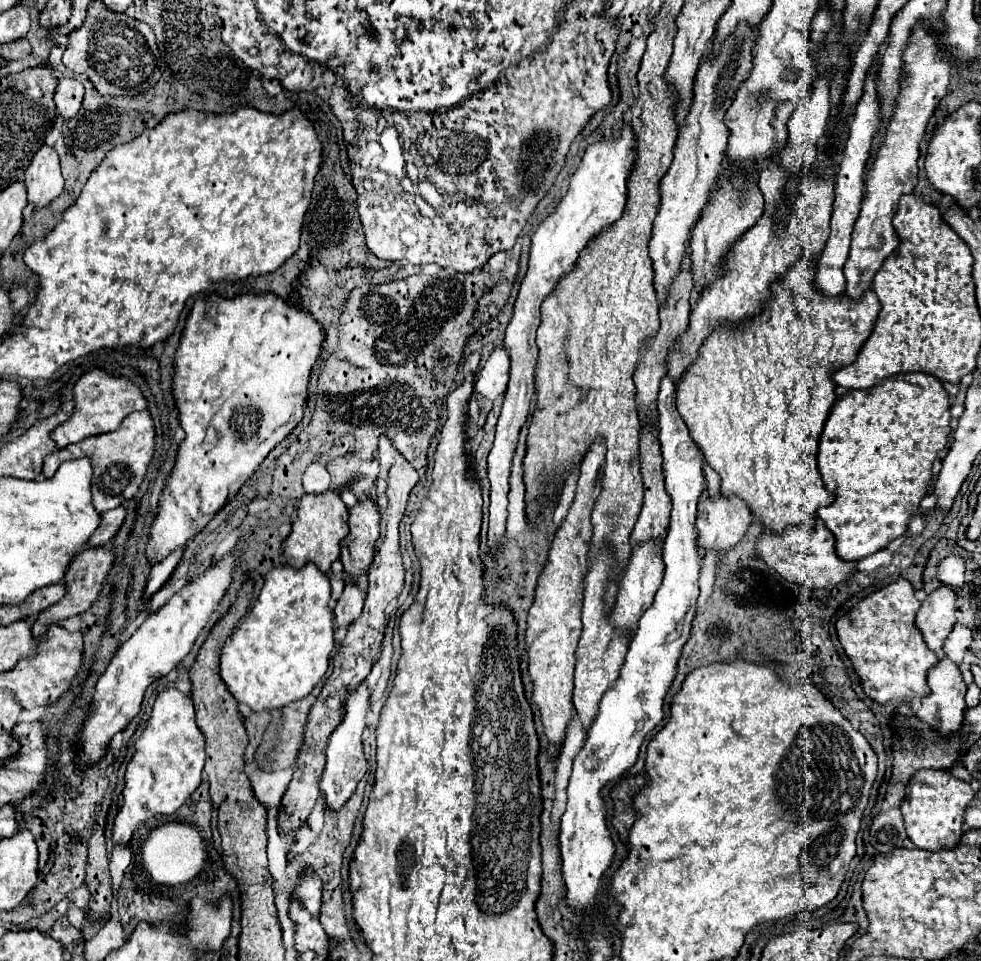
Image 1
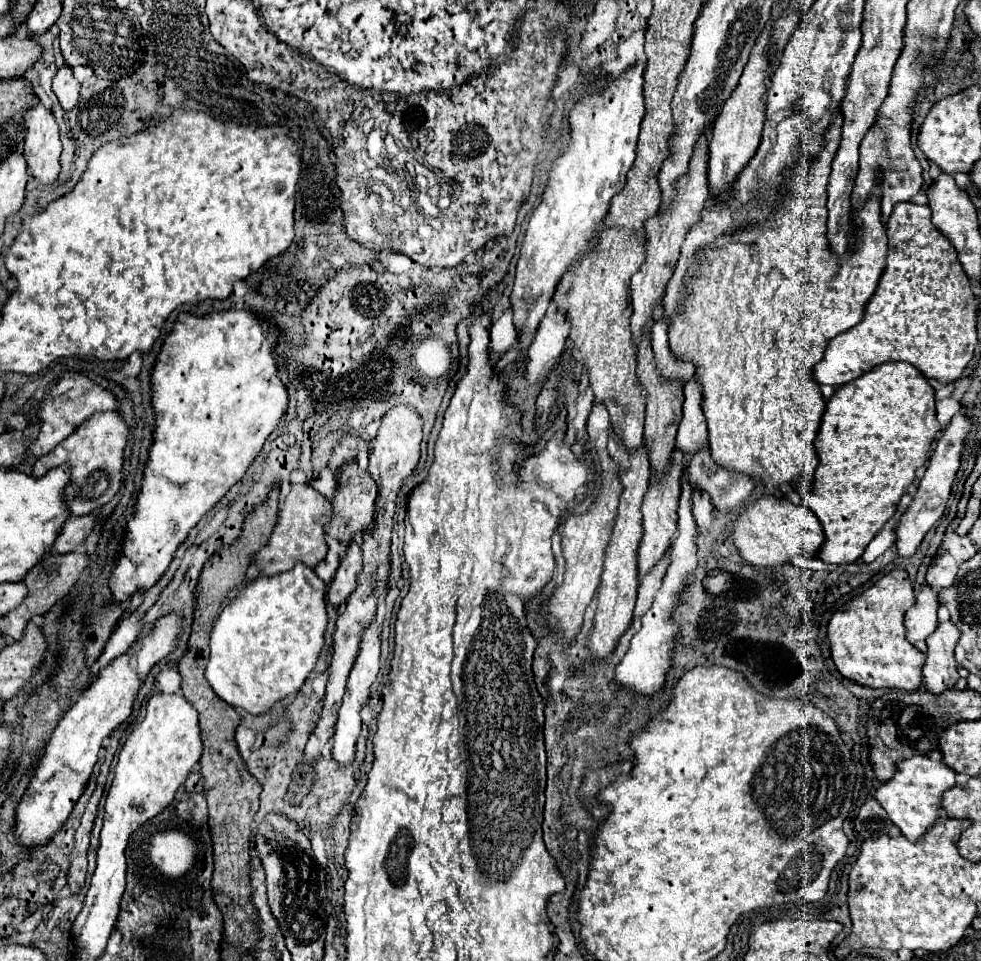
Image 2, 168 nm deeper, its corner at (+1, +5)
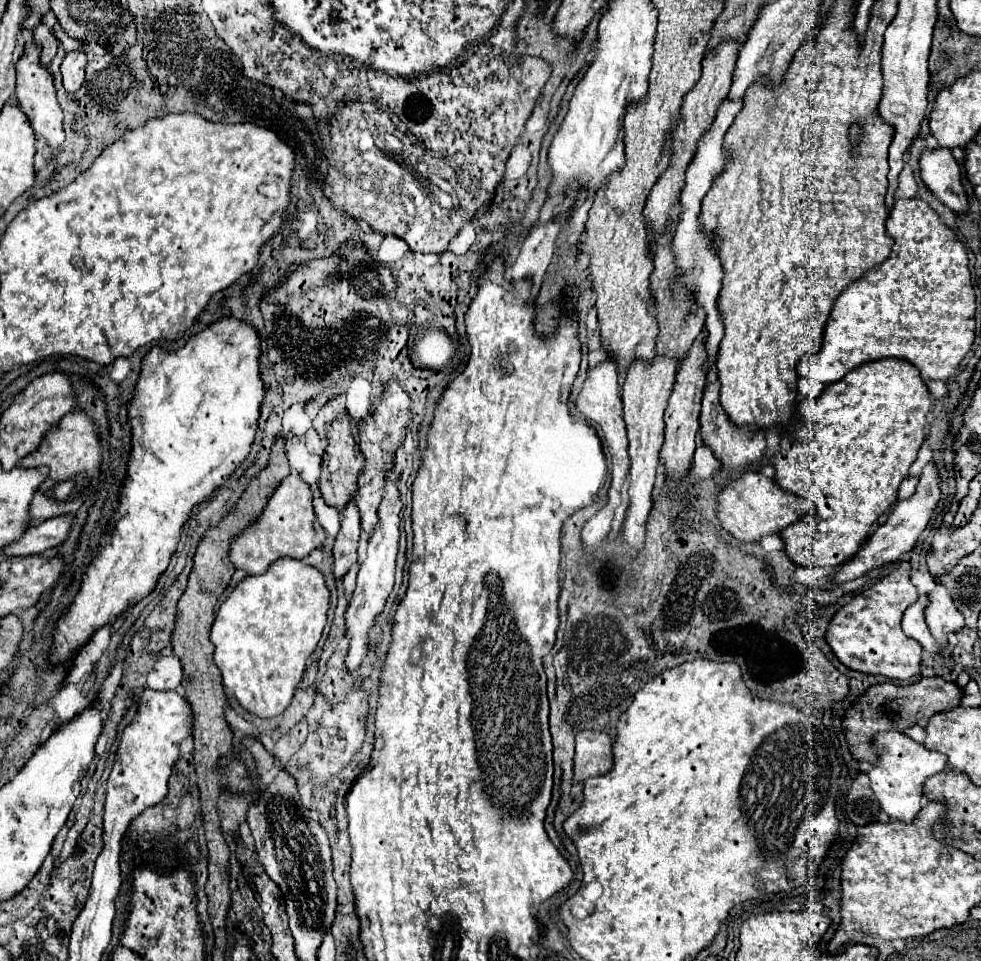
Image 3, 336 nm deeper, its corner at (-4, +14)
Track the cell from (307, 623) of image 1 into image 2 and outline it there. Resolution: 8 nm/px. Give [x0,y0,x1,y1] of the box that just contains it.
[205,563,325,715]

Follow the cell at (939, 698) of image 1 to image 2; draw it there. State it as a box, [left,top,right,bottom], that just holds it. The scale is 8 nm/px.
[923,621,959,695]

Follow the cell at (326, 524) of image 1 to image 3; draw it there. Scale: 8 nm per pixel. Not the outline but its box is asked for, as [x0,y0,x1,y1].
[230,474,326,574]

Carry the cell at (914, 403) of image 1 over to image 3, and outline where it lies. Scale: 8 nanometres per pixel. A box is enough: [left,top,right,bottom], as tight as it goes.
[770,358,932,568]

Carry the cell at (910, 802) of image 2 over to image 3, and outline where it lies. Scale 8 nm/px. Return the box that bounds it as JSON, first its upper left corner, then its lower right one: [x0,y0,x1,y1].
[868,732,946,822]

